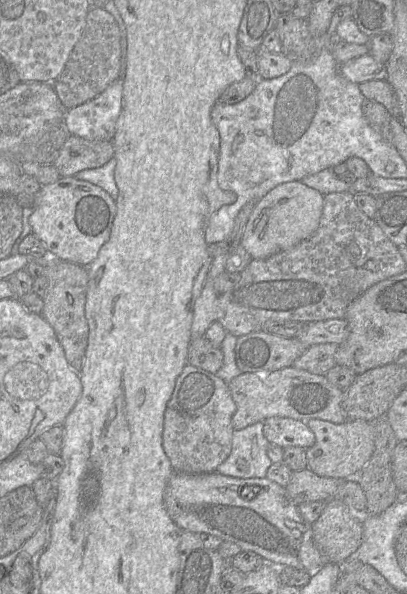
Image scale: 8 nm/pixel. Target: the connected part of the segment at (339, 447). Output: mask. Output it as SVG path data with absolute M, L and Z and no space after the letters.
M311 419L306 425L315 435L315 443L306 449L307 469L318 476L347 480L357 477L368 463L375 446L375 422L347 420L336 424Z

